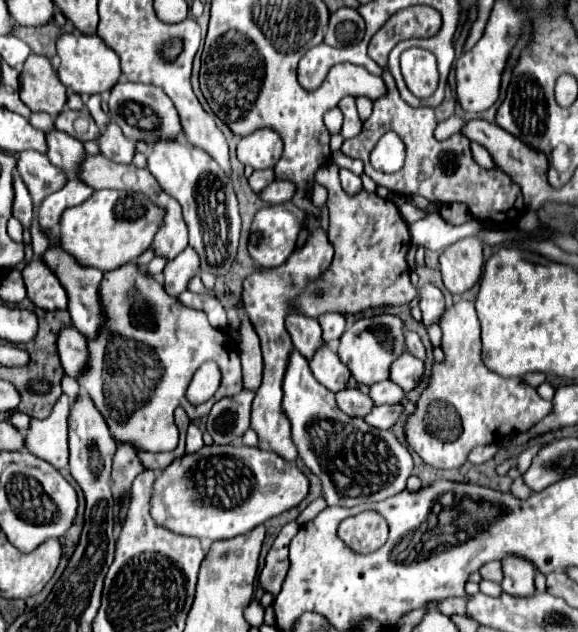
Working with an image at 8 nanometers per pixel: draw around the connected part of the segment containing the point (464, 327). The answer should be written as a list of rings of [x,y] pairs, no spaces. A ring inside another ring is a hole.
[[[461,300],[453,308],[445,310],[441,318],[443,330],[443,350],[447,362],[433,364],[433,374],[427,390],[421,394],[417,410],[407,420],[407,444],[423,458],[425,464],[433,468],[459,468],[465,464],[467,454],[481,444],[493,444],[503,440],[511,432],[527,432],[537,422],[541,422],[551,410],[553,404],[543,400],[537,390],[525,384],[521,378],[503,378],[491,372],[481,360],[481,328],[471,300]],[[447,408],[453,408],[455,414],[447,414]]]

